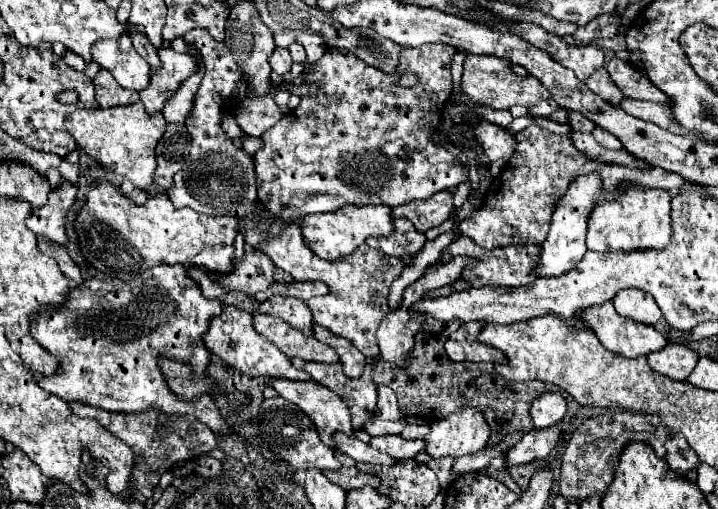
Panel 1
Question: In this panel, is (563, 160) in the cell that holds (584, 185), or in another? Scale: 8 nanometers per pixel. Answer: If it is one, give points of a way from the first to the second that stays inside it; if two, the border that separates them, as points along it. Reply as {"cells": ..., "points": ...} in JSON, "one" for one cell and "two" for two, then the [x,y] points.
{"cells":"two","points":[[561,200],[564,193],[567,193],[571,184],[575,181],[575,178],[595,173],[603,181],[601,191],[594,197],[595,204]]}

